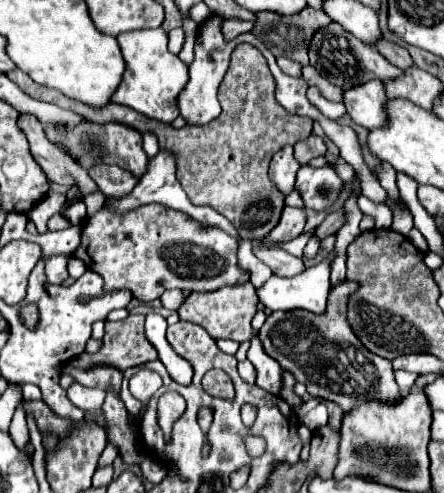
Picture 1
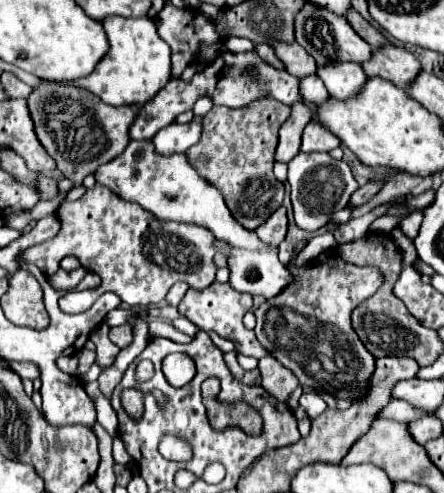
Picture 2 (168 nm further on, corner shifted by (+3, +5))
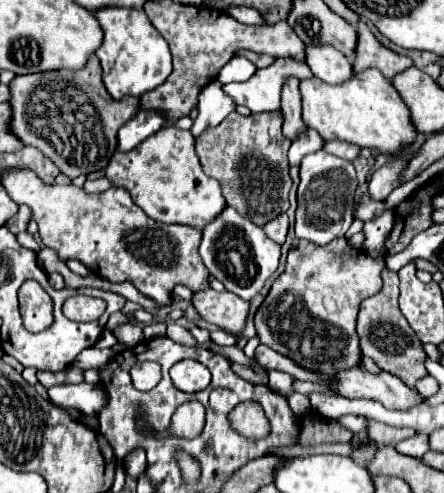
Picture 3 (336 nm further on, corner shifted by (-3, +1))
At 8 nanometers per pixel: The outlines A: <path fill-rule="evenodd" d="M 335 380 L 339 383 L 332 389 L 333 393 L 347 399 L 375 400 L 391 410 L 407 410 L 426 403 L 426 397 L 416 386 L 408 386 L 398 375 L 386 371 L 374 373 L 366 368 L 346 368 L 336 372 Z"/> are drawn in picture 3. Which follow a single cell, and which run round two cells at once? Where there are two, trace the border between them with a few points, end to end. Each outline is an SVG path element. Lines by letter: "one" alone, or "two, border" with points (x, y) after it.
A: one

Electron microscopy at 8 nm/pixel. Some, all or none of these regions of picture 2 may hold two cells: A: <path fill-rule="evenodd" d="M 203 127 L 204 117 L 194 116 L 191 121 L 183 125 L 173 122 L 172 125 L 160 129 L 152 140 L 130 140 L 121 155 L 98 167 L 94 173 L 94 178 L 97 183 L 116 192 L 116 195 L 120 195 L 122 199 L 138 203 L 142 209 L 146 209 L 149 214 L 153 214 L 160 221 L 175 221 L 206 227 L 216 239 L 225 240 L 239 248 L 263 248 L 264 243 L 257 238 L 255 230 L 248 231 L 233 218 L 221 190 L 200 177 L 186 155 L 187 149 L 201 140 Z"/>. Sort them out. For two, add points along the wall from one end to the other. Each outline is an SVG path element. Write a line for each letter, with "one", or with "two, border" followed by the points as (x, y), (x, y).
A: two, border (152, 140), (155, 149), (161, 154), (185, 153)

